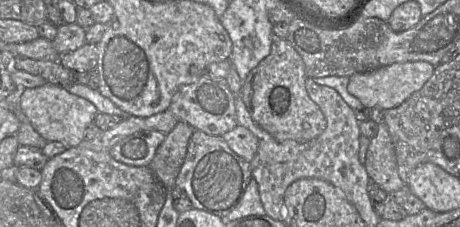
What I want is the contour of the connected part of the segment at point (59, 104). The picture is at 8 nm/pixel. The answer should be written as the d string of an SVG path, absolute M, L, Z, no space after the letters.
M51 84L25 88L20 94L20 108L35 131L47 142L61 142L68 147L78 146L85 140L86 128L98 112L90 101Z

